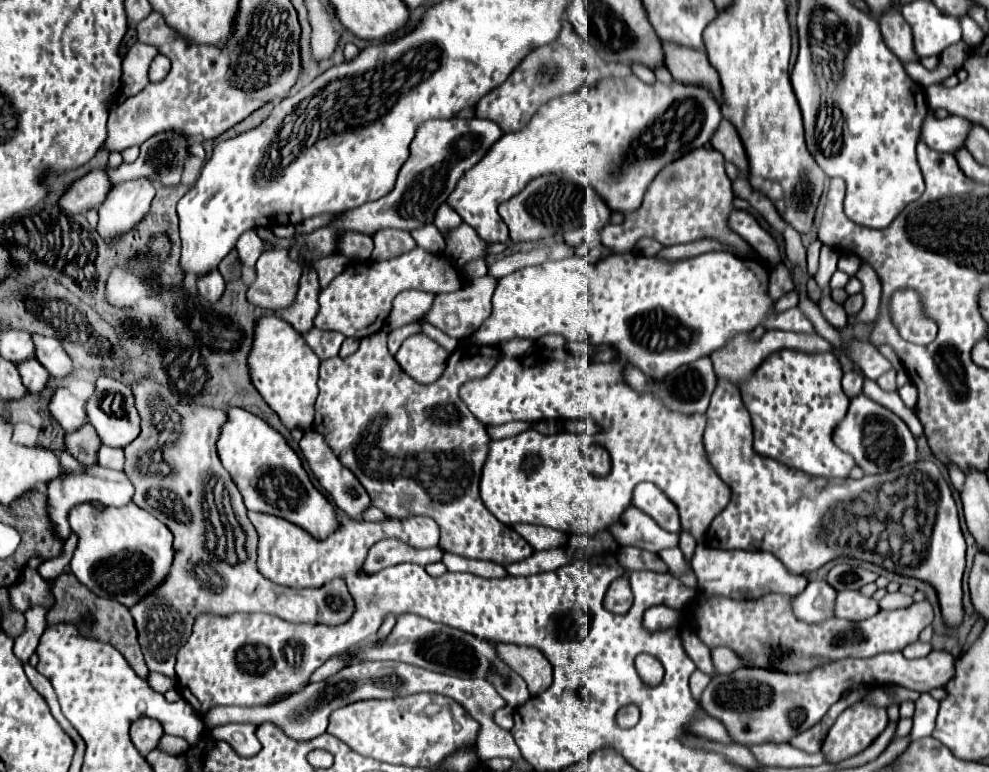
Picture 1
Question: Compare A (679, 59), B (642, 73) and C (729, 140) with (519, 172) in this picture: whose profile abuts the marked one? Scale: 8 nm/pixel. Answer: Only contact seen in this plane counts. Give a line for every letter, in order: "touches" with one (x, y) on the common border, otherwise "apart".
A: touches (693, 84)
B: touches (642, 80)
C: touches (715, 130)

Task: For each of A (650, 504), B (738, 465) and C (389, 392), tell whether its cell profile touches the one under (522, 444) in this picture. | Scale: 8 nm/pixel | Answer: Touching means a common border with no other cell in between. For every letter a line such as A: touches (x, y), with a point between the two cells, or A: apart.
A: touches (663, 494)
B: touches (715, 474)
C: touches (474, 380)

